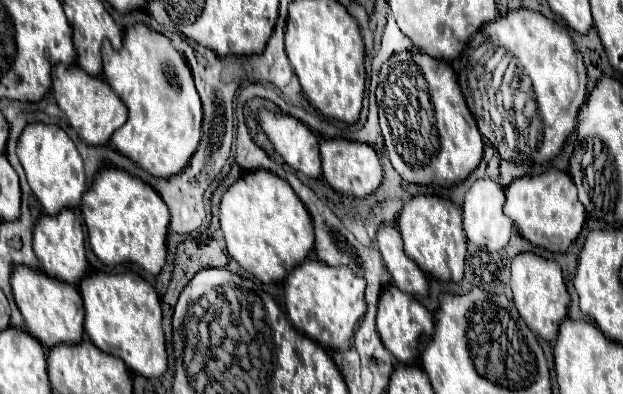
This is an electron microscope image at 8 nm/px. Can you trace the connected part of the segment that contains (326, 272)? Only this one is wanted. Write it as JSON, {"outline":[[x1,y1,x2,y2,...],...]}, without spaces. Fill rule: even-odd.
{"outline":[[307,258,291,270,285,280,285,308,291,324,305,332,313,342,327,350,347,350,353,344,353,332,365,314,365,280,345,266,327,266]]}

